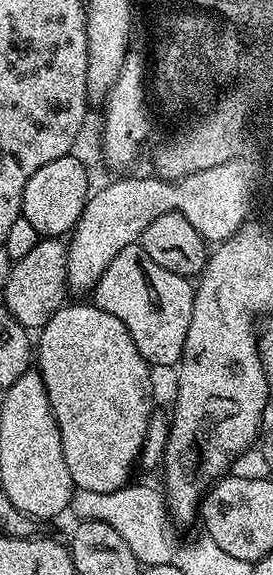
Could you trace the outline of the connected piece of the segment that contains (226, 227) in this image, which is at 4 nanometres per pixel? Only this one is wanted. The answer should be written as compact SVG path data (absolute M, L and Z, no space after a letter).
M243 163L218 167L202 175L193 173L193 178L186 182L176 181L175 185L169 185L167 179L150 178L115 179L88 198L67 243L67 285L72 292L94 292L97 281L101 281L101 273L109 269L109 261L130 243L139 243L150 223L165 213L181 213L211 245L231 239L233 233L248 222L250 215L247 214L252 214L248 202L252 170Z

